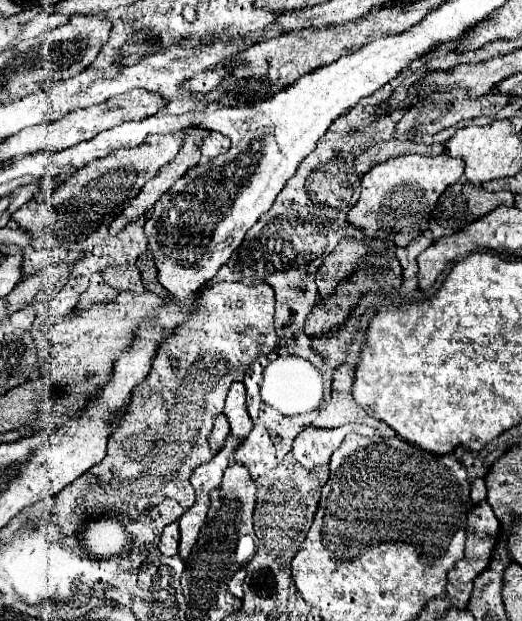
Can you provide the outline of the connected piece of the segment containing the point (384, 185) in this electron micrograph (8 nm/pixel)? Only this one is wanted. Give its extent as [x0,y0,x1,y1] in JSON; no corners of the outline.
[347,155,463,247]

